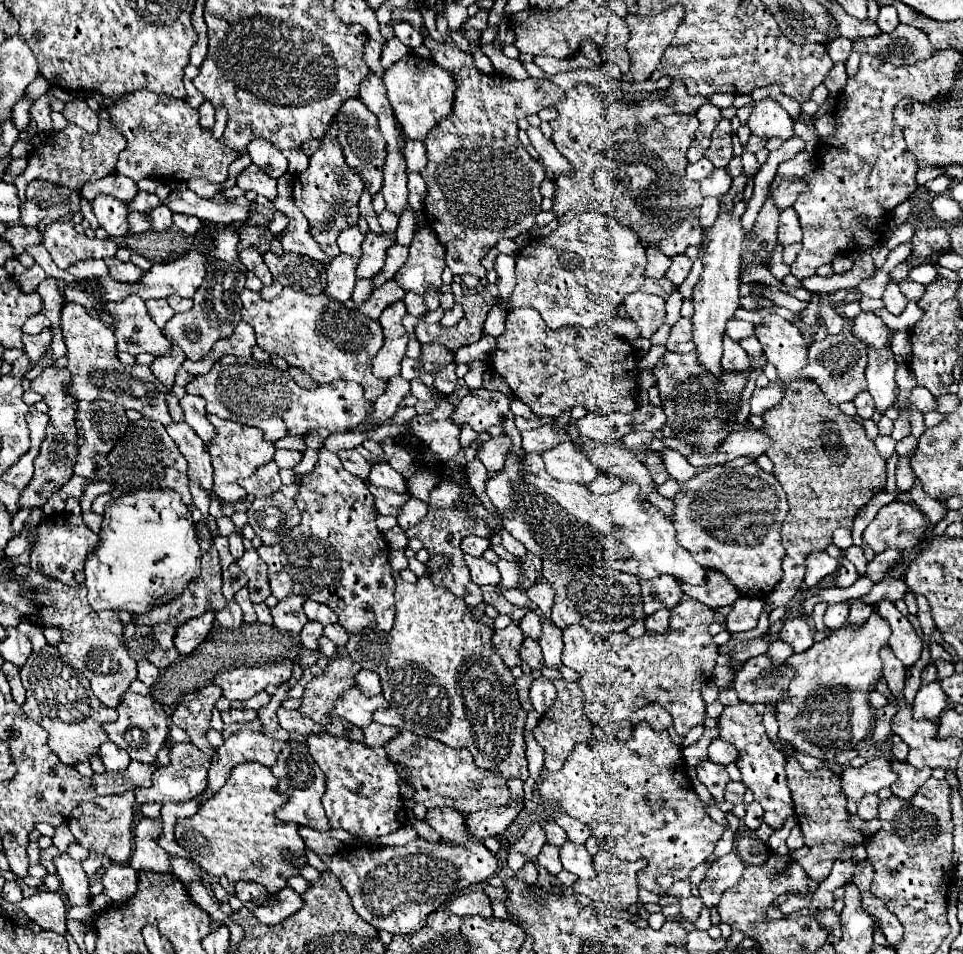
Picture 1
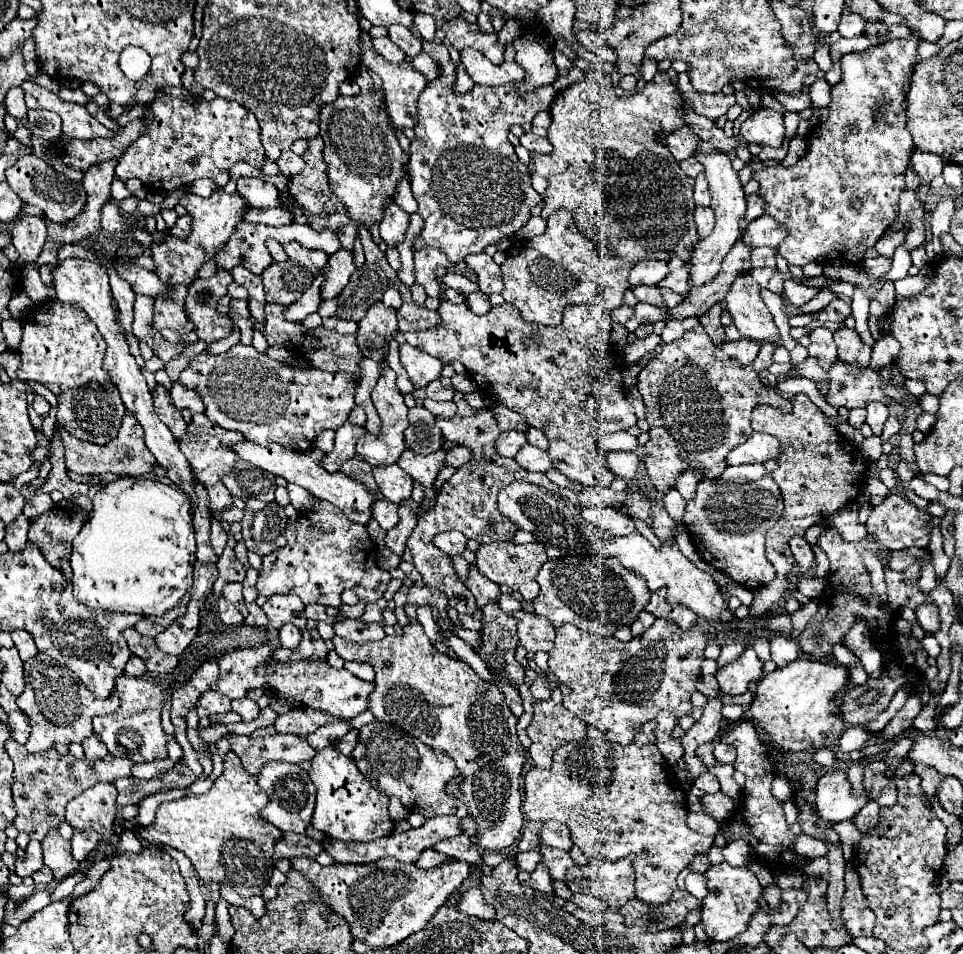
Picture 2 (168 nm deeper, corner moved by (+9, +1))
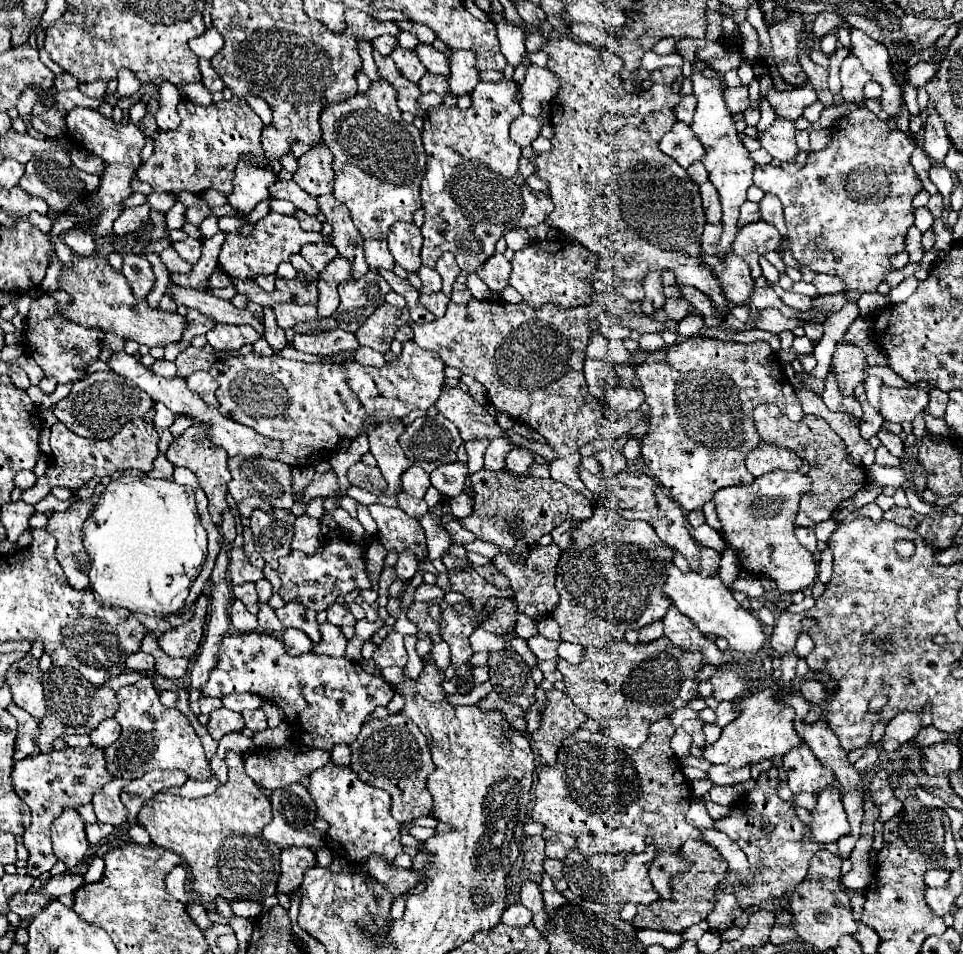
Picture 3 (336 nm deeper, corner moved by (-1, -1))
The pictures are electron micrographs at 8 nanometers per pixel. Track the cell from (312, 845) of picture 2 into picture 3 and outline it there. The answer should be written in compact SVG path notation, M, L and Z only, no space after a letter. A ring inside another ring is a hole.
M286 848L286 850L282 850L280 864L282 864L282 874L278 880L278 892L292 894L292 890L302 884L304 870L316 866L316 850L312 850L312 848Z

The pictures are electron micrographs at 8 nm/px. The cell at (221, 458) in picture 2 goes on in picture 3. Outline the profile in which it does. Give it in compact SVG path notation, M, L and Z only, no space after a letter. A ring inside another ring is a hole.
M194 424L190 426L182 436L174 438L174 442L170 444L170 448L166 450L166 458L174 464L174 466L186 466L190 468L194 474L198 474L200 480L200 488L206 492L208 502L210 502L210 516L214 524L222 522L222 512L228 510L228 490L226 484L230 482L230 470L228 470L228 456L226 452L222 452L222 448L218 448L216 444L210 442L210 438L206 436L206 424Z

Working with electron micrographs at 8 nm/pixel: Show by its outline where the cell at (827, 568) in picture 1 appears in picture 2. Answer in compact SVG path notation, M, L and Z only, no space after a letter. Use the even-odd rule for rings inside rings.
M794 536L794 538L790 538L790 550L796 558L796 564L800 566L800 576L810 572L810 568L814 564L814 554L812 554L810 544L802 536Z

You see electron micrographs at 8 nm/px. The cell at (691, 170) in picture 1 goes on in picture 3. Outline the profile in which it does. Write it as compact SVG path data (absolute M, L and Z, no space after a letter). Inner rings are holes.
M694 162L694 164L688 168L688 176L690 176L696 184L702 184L702 182L708 180L708 176L706 176L706 168L704 168L702 162Z

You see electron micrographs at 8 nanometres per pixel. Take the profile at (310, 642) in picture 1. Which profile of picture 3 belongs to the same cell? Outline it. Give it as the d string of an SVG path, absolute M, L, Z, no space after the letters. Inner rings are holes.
M286 628L282 640L284 640L286 652L290 652L290 656L298 656L298 654L304 654L304 652L312 650L312 640L302 630Z

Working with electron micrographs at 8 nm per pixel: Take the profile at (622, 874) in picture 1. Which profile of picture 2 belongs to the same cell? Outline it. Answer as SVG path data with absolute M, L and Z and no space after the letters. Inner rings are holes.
M630 858L618 862L588 860L586 866L580 866L578 876L576 866L570 868L564 882L572 892L602 898L616 908L634 898L634 870Z

